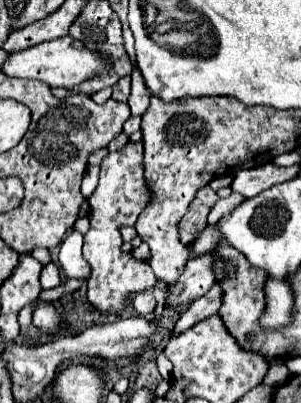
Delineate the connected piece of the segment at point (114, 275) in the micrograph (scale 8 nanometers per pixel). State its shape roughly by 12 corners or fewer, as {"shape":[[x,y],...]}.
{"shape":[[142,142],[100,166],[84,258],[88,302],[118,314],[156,286],[150,264],[122,252],[152,198]]}

